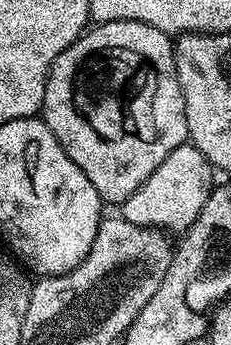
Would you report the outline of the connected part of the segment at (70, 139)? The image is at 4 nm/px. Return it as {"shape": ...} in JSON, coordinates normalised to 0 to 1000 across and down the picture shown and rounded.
{"shape":[[[593,61],[416,72],[351,96],[346,110],[303,136],[286,136],[286,148],[268,148],[268,159],[251,159],[251,171],[234,171],[234,183],[216,194],[190,267],[182,348],[216,368],[216,380],[242,394],[251,414],[286,438],[286,449],[355,496],[355,507],[372,507],[372,519],[390,519],[390,530],[407,530],[407,554],[424,554],[437,586],[468,591],[472,583],[502,600],[532,597],[537,583],[563,577],[563,565],[580,565],[580,554],[597,554],[597,542],[615,542],[615,530],[632,530],[632,519],[649,519],[649,507],[667,507],[684,472],[701,472],[701,461],[719,461],[719,449],[736,449],[736,438],[753,438],[753,426],[814,409],[805,299],[788,287],[788,252],[771,241],[749,110],[723,96],[684,90],[684,78],[649,78],[632,67]]]}

